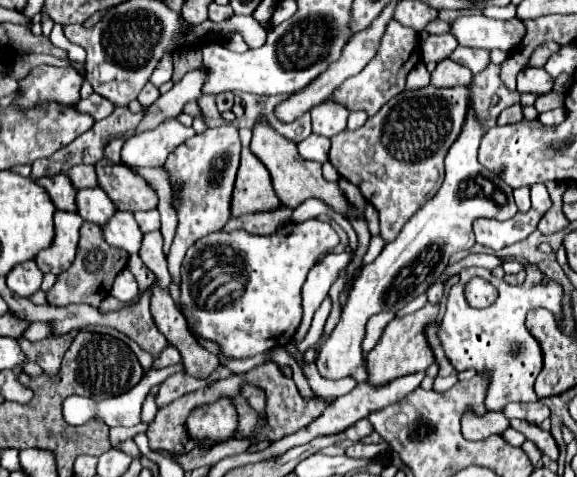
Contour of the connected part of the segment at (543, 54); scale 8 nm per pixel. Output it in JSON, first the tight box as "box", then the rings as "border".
{"box":[526,42,558,68],"border":[[[546,42],[546,44],[542,44],[542,46],[538,46],[534,52],[532,52],[532,56],[530,56],[530,60],[528,60],[528,64],[526,66],[536,66],[536,68],[542,68],[544,64],[546,64],[546,60],[554,54],[554,52],[558,52],[558,44],[556,42]]]}

